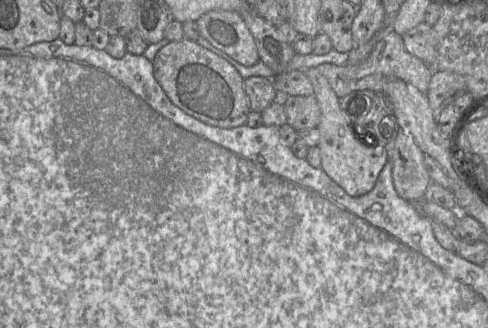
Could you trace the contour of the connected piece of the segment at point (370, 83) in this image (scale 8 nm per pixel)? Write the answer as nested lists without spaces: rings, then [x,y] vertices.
[[[392,29],[385,32],[369,57],[363,62],[343,66],[324,63],[318,65],[315,69],[328,80],[331,88],[339,98],[359,90],[372,90],[382,93],[387,82],[394,79],[403,80],[419,91],[427,93],[433,73],[432,68],[429,68],[422,60],[406,50],[402,35]]]

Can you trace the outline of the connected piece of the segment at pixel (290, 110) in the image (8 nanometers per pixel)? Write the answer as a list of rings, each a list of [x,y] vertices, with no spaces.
[[[314,95],[281,96],[287,122],[296,131],[316,128],[320,122],[320,107]]]

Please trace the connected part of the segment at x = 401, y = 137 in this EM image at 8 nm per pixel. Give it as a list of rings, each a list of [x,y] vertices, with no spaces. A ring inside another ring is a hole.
[[[400,130],[387,147],[387,153],[397,194],[407,201],[422,201],[432,182],[424,164],[425,154],[408,134]]]

